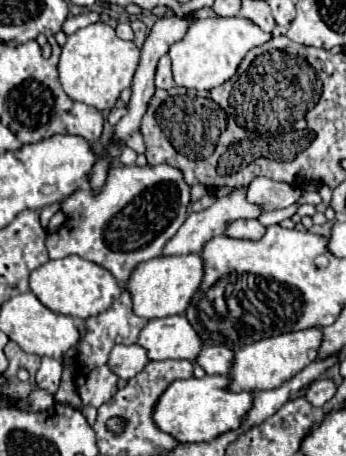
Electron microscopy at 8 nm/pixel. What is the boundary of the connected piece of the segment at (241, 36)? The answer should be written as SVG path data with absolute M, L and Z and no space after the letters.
M208 17L208 19L196 19L182 41L174 43L168 51L172 59L172 73L174 81L180 87L196 89L196 91L210 91L218 85L222 85L226 79L234 75L238 69L238 63L244 59L244 55L262 43L266 43L272 35L258 29L254 23L242 19L242 17Z

